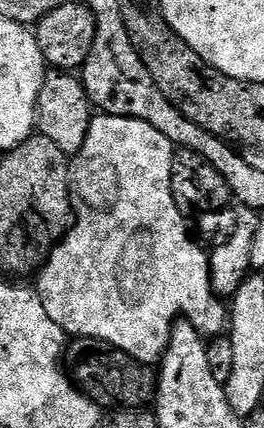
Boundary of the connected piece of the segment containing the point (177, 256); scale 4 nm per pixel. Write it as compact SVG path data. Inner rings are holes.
M103 112L97 113L93 117L90 132L86 132L86 144L82 144L82 148L71 159L68 167L68 191L72 197L74 221L71 223L68 233L53 246L52 253L48 255L48 261L38 271L40 279L34 282L34 289L42 300L42 308L46 308L46 316L50 316L50 320L54 320L54 324L61 326L65 335L102 340L106 344L134 356L134 360L156 364L163 358L166 348L170 344L172 328L180 319L189 322L199 334L203 334L208 340L223 335L229 329L229 311L222 299L213 292L210 284L208 254L188 235L188 226L184 223L187 222L186 216L180 211L174 200L172 191L173 159L172 141L166 136L162 136L162 132L158 132L158 128L150 128L150 124L146 124L142 120L123 118Z

